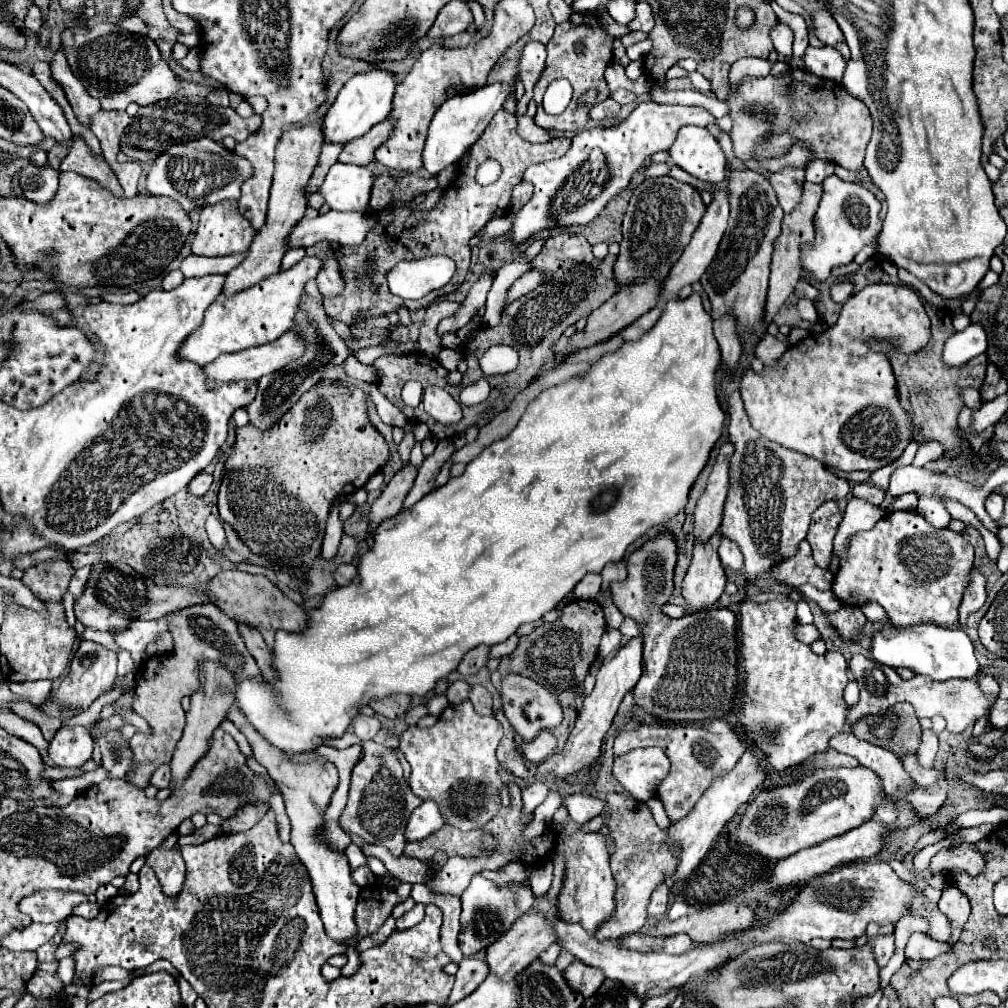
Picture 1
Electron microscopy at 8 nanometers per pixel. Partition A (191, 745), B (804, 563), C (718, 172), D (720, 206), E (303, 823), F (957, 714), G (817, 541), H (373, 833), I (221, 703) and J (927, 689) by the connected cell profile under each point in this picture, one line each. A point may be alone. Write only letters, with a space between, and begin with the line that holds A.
A I
B
C
D
E
F J
G
H

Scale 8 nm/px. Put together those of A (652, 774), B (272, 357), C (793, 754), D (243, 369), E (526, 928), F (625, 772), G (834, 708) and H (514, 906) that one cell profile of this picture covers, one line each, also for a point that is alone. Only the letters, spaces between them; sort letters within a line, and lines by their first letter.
A F
B D
C G
E
H

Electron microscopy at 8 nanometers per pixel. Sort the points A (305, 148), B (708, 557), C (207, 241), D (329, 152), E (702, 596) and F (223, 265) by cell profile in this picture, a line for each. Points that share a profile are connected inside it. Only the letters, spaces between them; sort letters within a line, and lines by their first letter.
A
B E
C
D
F

